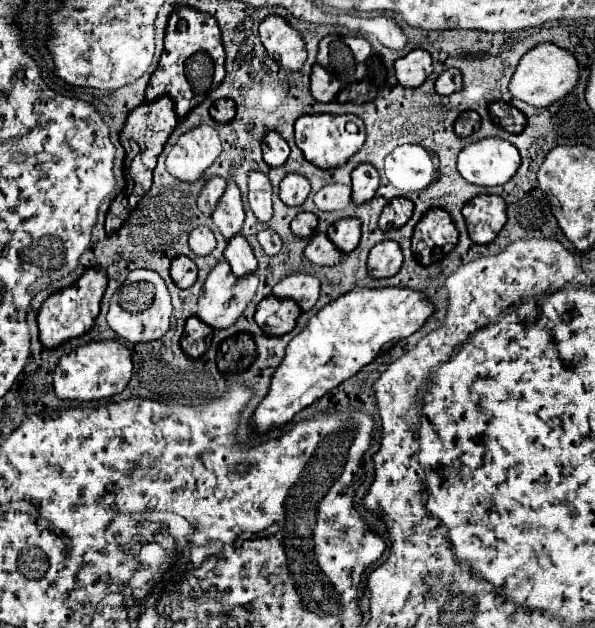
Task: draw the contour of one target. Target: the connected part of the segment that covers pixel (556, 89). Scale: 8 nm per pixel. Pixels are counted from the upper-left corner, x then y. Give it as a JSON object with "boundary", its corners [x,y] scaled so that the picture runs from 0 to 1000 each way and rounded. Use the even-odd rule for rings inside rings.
{"boundary":[[[913,67],[876,89],[869,111],[855,131],[855,143],[866,156],[872,156],[892,169],[913,172],[913,169],[936,162],[950,150],[956,150],[966,140],[970,127],[973,127],[973,105],[970,105],[970,96],[963,92],[963,86],[939,76],[936,70]]]}

